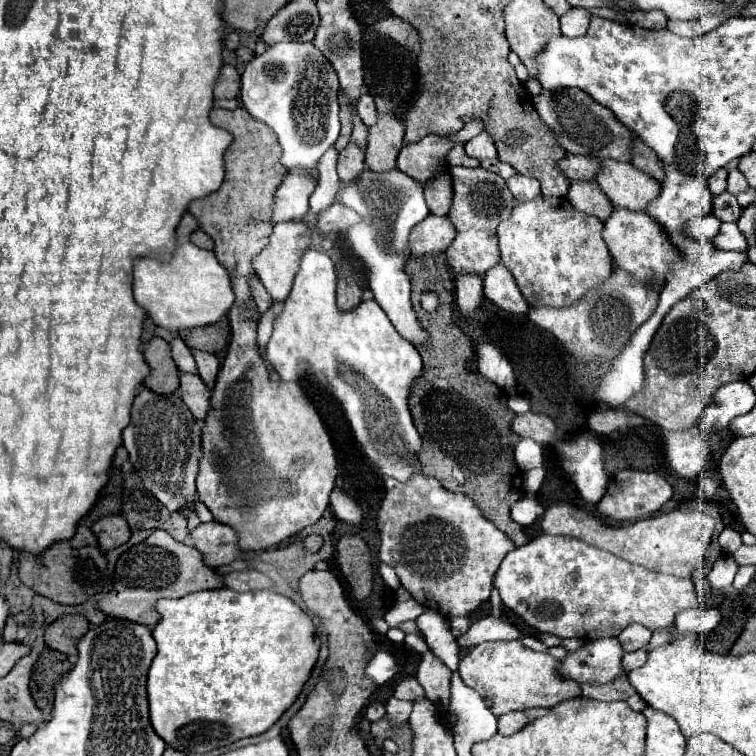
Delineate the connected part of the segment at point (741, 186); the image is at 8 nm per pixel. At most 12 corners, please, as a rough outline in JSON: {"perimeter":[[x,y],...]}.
{"perimeter":[[730,168],[728,190],[732,194],[744,192],[748,182],[738,168]]}

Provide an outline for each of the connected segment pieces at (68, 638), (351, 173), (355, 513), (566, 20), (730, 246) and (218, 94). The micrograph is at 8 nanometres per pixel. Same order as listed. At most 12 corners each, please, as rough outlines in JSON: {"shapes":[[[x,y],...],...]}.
{"shapes":[[[64,616],[46,628],[52,650],[76,656],[90,630],[84,616]],[[348,144],[338,156],[338,176],[354,182],[364,170],[364,154]],[[342,480],[330,494],[340,522],[360,526],[362,508],[344,492]],[[572,8],[560,18],[562,34],[586,34],[590,16],[584,8]],[[724,222],[714,246],[744,252],[748,242],[734,222]],[[226,64],[214,88],[214,98],[236,98],[240,74]]]}

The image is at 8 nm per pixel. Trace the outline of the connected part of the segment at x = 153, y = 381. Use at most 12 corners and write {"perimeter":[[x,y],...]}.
{"perimeter":[[152,338],[144,346],[150,376],[144,386],[172,394],[180,372],[170,356],[170,342]]}

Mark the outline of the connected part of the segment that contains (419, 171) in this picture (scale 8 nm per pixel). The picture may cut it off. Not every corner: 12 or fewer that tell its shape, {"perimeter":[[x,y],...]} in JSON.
{"perimeter":[[478,120],[450,136],[406,144],[396,168],[422,186],[448,172],[446,154],[482,132]]}

